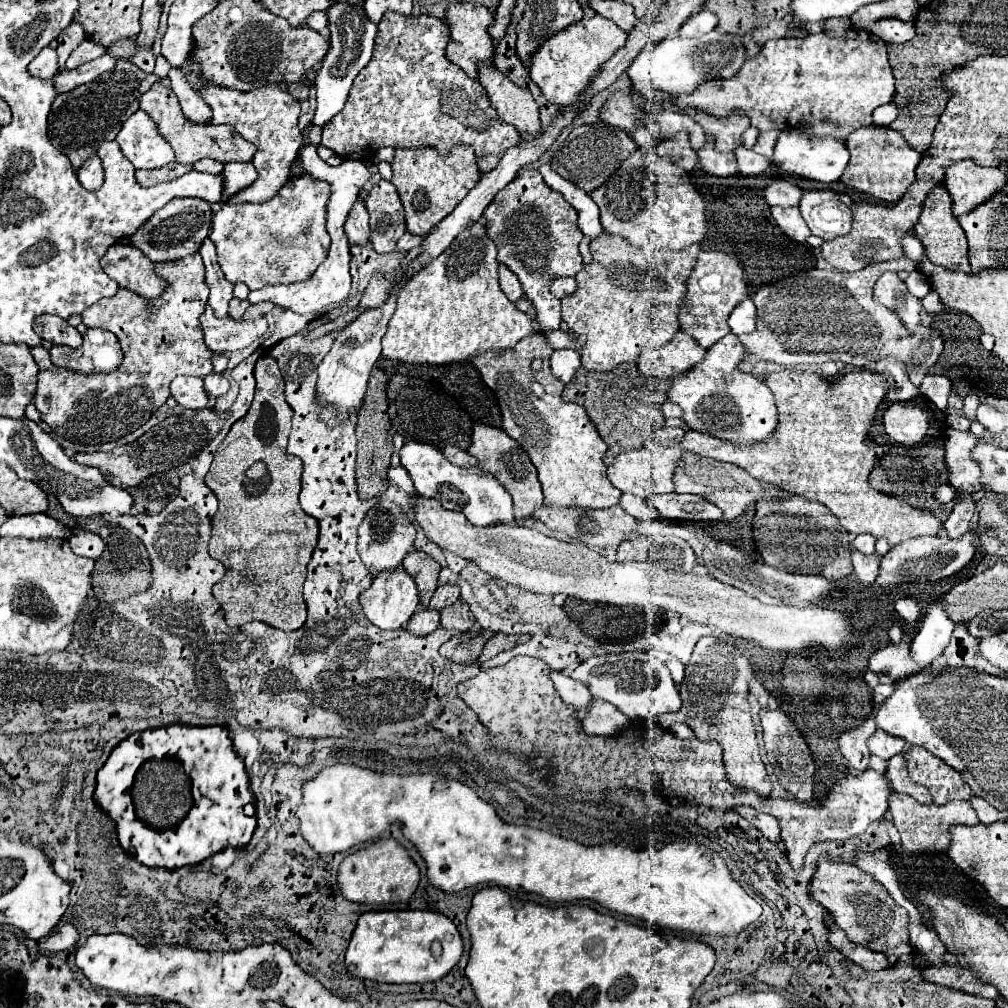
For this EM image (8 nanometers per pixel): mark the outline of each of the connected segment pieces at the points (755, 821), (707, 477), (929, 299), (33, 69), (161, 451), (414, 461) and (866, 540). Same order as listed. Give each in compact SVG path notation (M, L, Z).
M741 806L739 808L739 814L743 818L747 818L765 838L769 838L771 842L779 842L781 840L781 832L779 832L779 822L771 816L771 814L763 814L763 812L757 812L755 808L749 808L749 806Z
M687 454L675 472L675 490L679 494L699 494L717 508L723 510L725 520L733 520L745 512L745 508L759 500L771 500L771 484L753 478L747 470L735 464L715 462L711 458L699 458L695 454Z
M931 290L925 298L923 298L923 308L929 312L929 314L939 314L939 312L945 312L945 306L939 302L939 296L935 290Z
M45 46L29 64L29 72L35 78L53 78L57 74L57 52L51 46Z
M203 408L203 410L185 410L181 416L169 416L161 424L153 426L149 432L145 432L139 440L125 444L121 448L115 448L111 452L93 452L93 454L75 454L73 460L87 466L97 466L105 472L109 472L123 488L135 488L147 476L167 472L171 468L187 464L191 458L195 458L223 428L227 414L217 414L215 410Z
M413 440L401 448L399 456L401 456L405 470L413 478L415 490L421 496L439 500L441 506L447 510L463 512L471 520L471 524L475 524L475 526L489 526L489 524L513 520L511 496L505 492L505 488L501 488L501 484L493 476L485 474L483 470L453 466L443 456L443 452L437 450L435 446L429 446L423 442L413 442Z
M859 534L853 540L853 548L859 550L861 554L865 554L865 556L873 556L875 554L875 538L867 536L867 534Z

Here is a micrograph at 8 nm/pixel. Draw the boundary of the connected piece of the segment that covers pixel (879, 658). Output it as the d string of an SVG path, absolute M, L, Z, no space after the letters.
M903 636L903 642L899 646L885 646L871 654L869 658L869 670L875 674L887 674L893 682L897 682L903 676L913 674L919 670L915 662L911 662L909 656L909 636Z

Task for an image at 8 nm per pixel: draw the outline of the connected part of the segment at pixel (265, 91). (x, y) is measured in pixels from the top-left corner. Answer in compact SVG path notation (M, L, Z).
M187 56L181 70L189 86L197 90L201 98L209 104L213 114L211 122L231 124L245 140L249 140L257 148L253 162L259 172L259 178L251 184L251 188L245 188L229 202L265 202L273 198L279 192L279 188L287 182L289 166L293 164L303 142L301 130L297 128L299 100L291 96L281 84L269 84L263 88L255 88L251 92L239 92L235 88L219 88L215 84L207 84L207 80L201 80L201 72L199 72L199 64L195 64L195 56Z

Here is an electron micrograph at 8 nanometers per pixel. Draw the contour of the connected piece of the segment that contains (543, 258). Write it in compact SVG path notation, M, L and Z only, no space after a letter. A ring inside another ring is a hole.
M527 168L491 200L483 218L487 236L499 250L499 262L519 278L527 298L535 304L541 328L559 328L561 302L551 294L551 282L561 276L575 276L583 268L579 254L583 232L579 232L575 208L543 184L539 170Z

